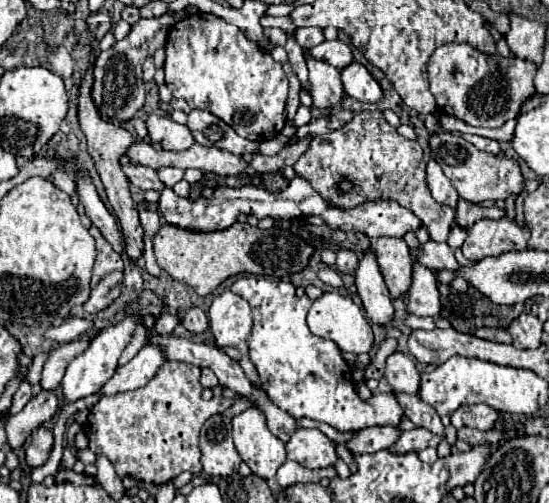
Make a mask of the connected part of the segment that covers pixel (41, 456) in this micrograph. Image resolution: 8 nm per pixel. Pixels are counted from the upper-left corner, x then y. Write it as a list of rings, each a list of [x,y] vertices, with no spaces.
[[[38,427],[34,433],[32,433],[32,443],[30,447],[26,449],[26,463],[30,467],[40,467],[48,461],[48,455],[52,451],[52,445],[54,445],[54,435],[50,429],[46,427]]]

